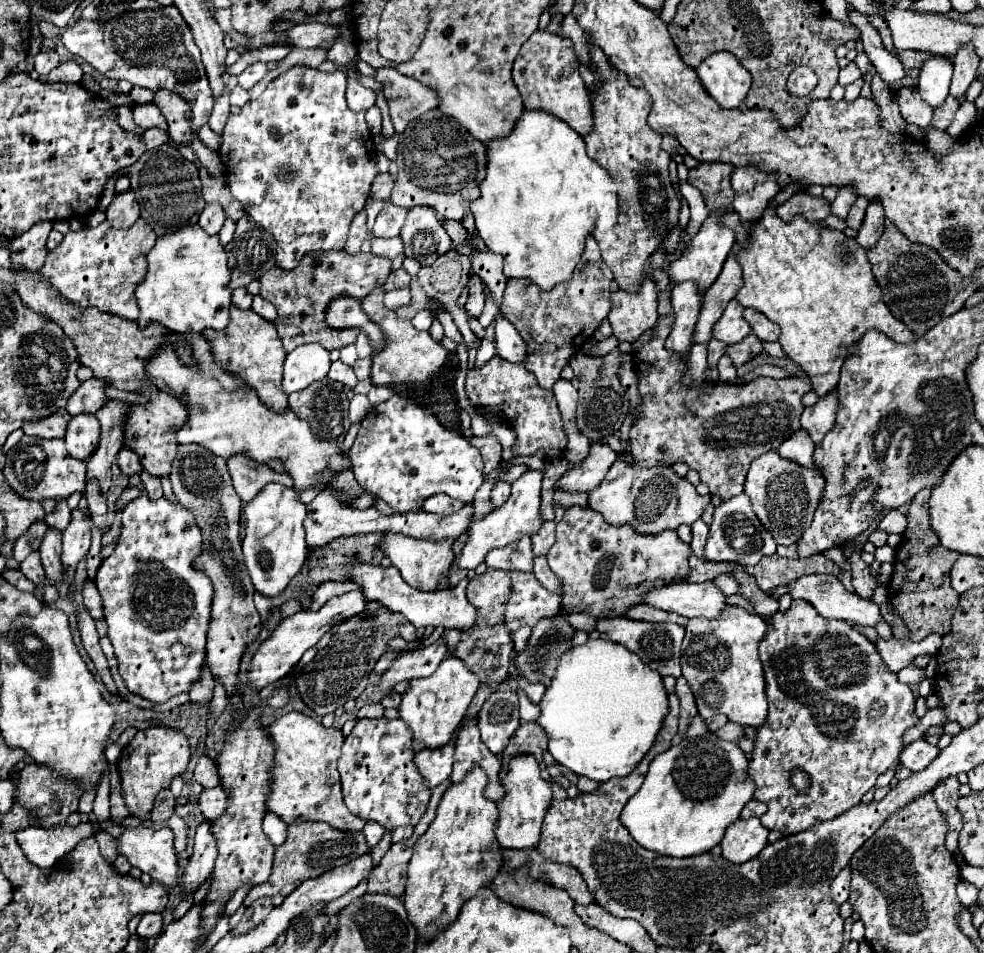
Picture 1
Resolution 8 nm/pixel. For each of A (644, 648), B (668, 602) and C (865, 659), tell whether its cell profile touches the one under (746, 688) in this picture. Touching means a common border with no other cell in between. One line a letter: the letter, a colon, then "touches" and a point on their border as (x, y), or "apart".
A: touches (680, 651)
B: touches (710, 618)
C: touches (764, 678)

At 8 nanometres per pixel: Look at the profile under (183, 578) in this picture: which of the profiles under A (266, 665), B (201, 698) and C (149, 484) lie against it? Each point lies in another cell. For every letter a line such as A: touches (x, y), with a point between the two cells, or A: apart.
A: apart
B: touches (198, 680)
C: touches (149, 497)

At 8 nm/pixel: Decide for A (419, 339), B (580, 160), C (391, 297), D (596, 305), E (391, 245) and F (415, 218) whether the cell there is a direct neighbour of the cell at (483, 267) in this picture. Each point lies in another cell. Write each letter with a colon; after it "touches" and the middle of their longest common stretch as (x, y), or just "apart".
A: apart
B: touches (502, 263)
C: apart
D: touches (502, 297)
E: apart
F: apart

